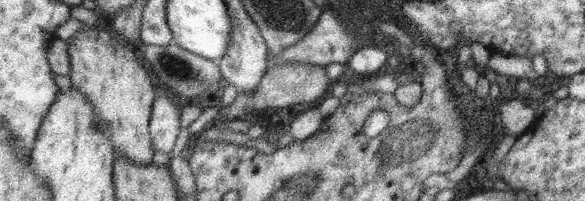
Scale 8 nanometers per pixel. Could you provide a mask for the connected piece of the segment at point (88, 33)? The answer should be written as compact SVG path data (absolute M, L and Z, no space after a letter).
M105 24L103 28L82 29L67 40L71 86L84 94L100 120L108 124L114 154L136 164L152 163L153 146L149 137L149 118L155 88L130 45L123 43Z

